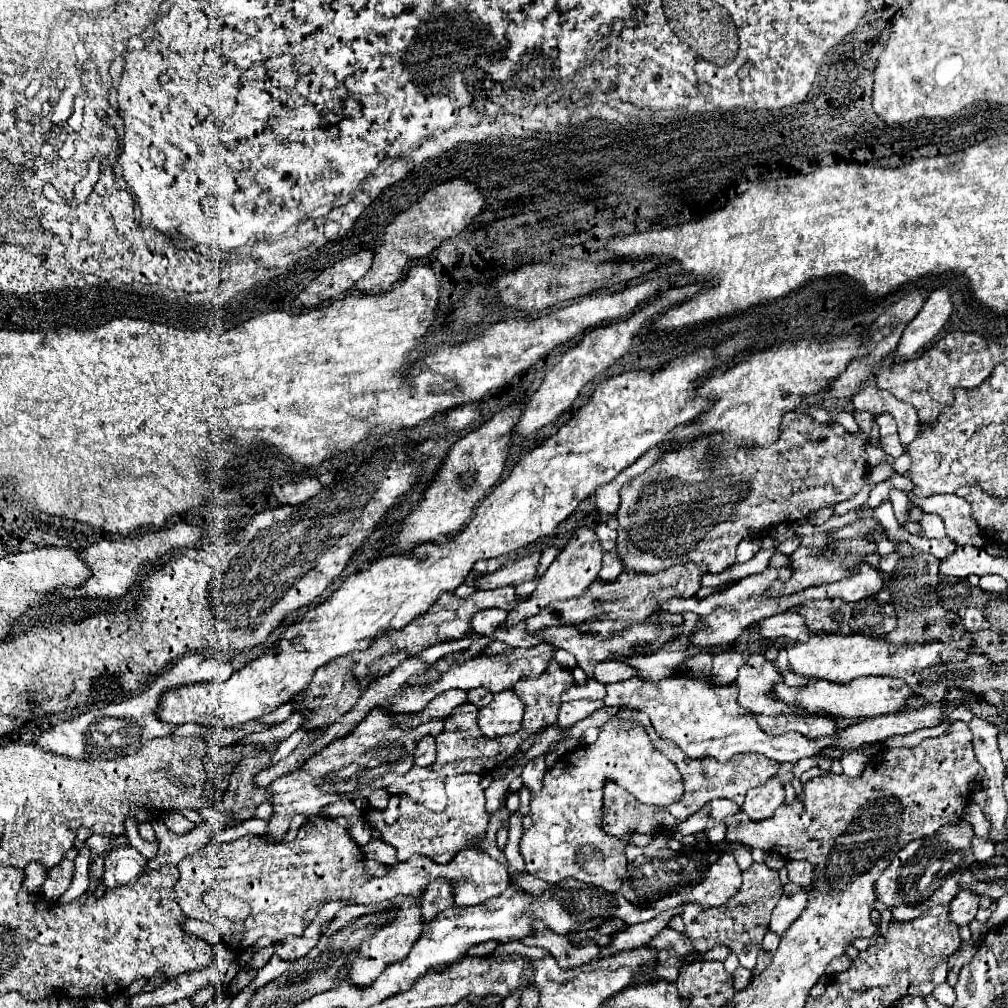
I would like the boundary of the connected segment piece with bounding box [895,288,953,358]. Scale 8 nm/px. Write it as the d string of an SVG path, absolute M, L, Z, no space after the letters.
M947 288L935 290L923 304L921 312L907 324L903 330L897 356L899 358L913 358L919 348L935 338L935 334L943 328L943 324L953 314L953 300Z

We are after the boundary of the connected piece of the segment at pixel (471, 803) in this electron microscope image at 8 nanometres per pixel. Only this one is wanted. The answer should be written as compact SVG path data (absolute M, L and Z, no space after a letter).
M461 774L461 776L449 778L449 782L447 782L447 798L449 798L447 808L441 814L435 814L435 812L429 812L423 805L403 795L399 804L399 818L397 818L393 826L383 824L383 820L381 820L383 812L381 810L369 810L367 820L369 820L371 826L381 830L381 840L397 850L397 862L405 862L413 854L423 854L423 856L431 858L433 862L437 862L437 864L447 864L447 862L453 860L453 856L461 848L469 848L467 842L471 838L483 838L485 830L487 830L487 822L489 822L489 814L485 810L485 794L483 794L483 788L481 788L481 774Z

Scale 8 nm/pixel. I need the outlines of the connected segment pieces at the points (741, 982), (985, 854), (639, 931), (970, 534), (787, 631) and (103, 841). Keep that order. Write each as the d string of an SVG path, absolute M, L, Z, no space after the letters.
M739 966L735 972L733 972L733 982L735 982L735 990L743 990L749 982L751 982L751 972L743 966Z
M973 838L973 854L977 858L977 862L987 862L995 856L995 846L993 842L989 842L987 838Z
M683 908L667 910L649 922L641 922L641 924L633 924L633 926L627 926L623 930L617 930L611 936L611 944L607 948L603 948L597 958L607 958L607 956L617 954L619 950L635 950L635 948L649 944L663 928L669 926L669 920L673 916L681 916L681 914L683 914Z
M909 494L909 500L917 504L923 512L935 512L947 530L947 538L953 544L969 544L975 548L985 546L985 536L981 526L971 516L971 504L957 494L935 494L927 498L919 498Z
M793 610L775 614L771 618L761 620L759 632L765 638L789 638L789 640L805 640L811 636L809 630L805 630L805 624L801 622L801 616L797 616Z
M93 834L89 838L87 838L84 842L75 840L73 843L73 847L80 850L81 848L83 848L83 846L87 846L90 849L95 849L100 853L101 852L105 853L107 852L109 844L113 838L115 838L114 835L104 836L101 834Z

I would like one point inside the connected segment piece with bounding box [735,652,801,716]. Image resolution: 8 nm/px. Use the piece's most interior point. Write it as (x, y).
(756, 677)

